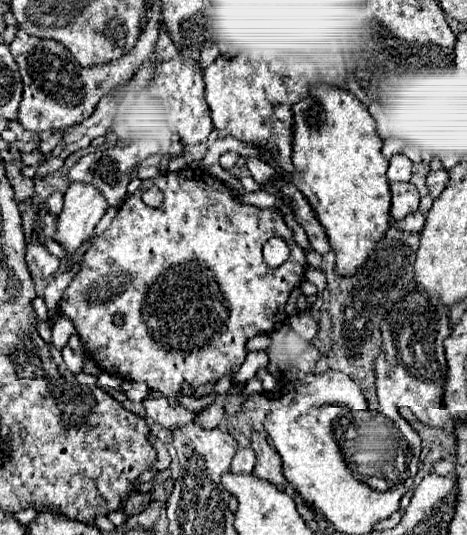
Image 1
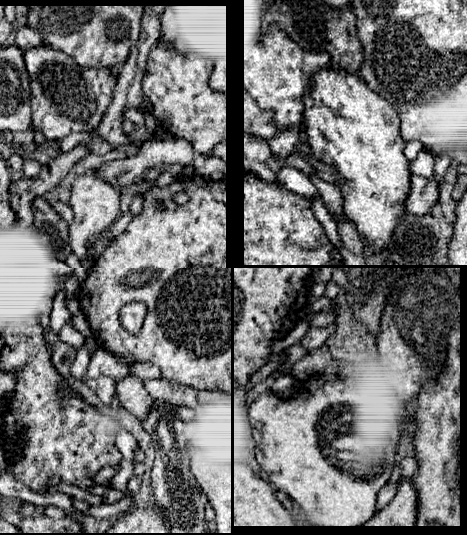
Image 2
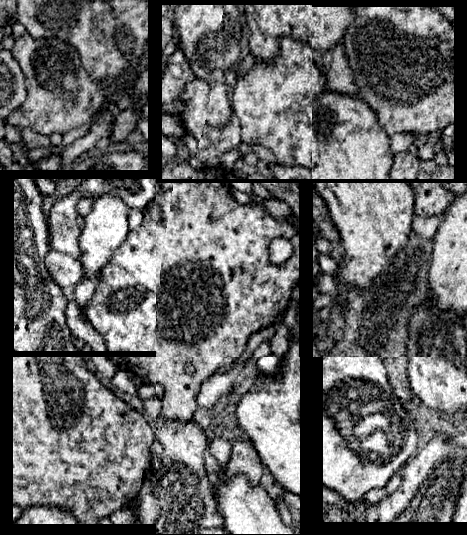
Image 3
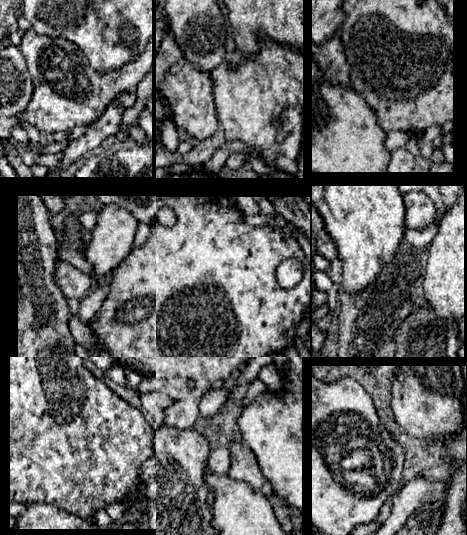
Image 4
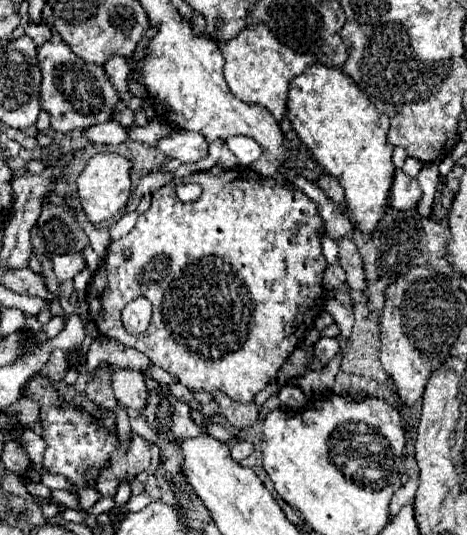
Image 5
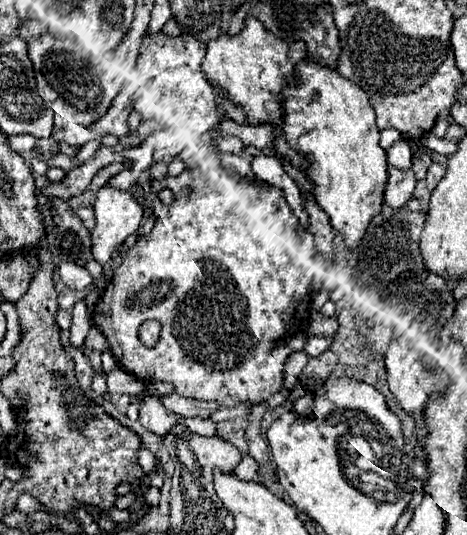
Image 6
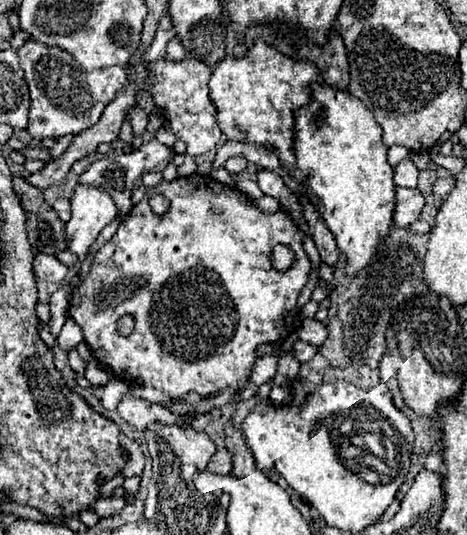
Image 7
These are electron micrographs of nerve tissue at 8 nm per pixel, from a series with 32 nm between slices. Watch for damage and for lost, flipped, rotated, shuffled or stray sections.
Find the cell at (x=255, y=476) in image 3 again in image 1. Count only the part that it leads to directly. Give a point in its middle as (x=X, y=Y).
(x=269, y=466)

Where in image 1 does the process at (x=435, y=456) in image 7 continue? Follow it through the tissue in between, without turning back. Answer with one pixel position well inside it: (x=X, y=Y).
(x=447, y=467)

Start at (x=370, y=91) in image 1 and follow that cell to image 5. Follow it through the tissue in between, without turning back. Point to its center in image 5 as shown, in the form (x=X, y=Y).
(x=405, y=36)

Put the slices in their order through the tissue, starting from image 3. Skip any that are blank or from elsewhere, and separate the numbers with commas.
3, 4, 1, 7, 6, 2, 5

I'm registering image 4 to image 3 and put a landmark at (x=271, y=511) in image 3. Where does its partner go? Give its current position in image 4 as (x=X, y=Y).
(x=271, y=523)

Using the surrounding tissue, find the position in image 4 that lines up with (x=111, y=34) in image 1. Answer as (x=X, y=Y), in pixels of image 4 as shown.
(x=122, y=35)

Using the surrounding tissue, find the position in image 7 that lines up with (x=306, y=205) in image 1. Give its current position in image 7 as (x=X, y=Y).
(x=312, y=212)

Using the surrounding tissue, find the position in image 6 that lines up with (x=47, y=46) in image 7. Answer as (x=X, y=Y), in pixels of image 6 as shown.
(x=57, y=36)

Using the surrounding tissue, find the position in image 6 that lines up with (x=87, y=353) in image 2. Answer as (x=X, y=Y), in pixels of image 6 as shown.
(x=105, y=368)

